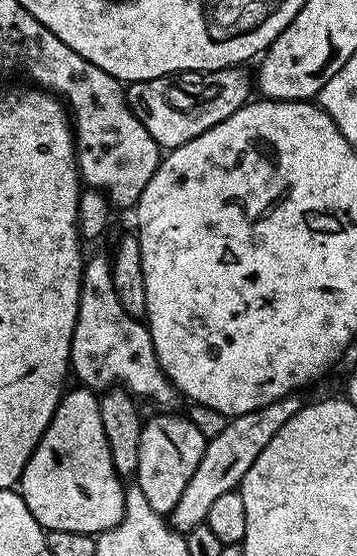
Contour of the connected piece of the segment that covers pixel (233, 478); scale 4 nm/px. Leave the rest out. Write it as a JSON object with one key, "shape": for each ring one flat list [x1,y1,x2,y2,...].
{"shape":[[295,392,286,398,277,398,272,404,264,404,264,408,253,410,247,414,231,417,230,422,215,438,211,437,206,443,206,451,196,464,196,472,192,472,192,480,188,480,180,500,176,500,176,508,168,516,168,522,179,534,185,535,192,528,203,525,213,502,224,492,238,490,242,485,244,476,252,464,256,464,256,456,268,448,272,436,288,424,288,420,296,412,300,412,304,405,301,393]]}

